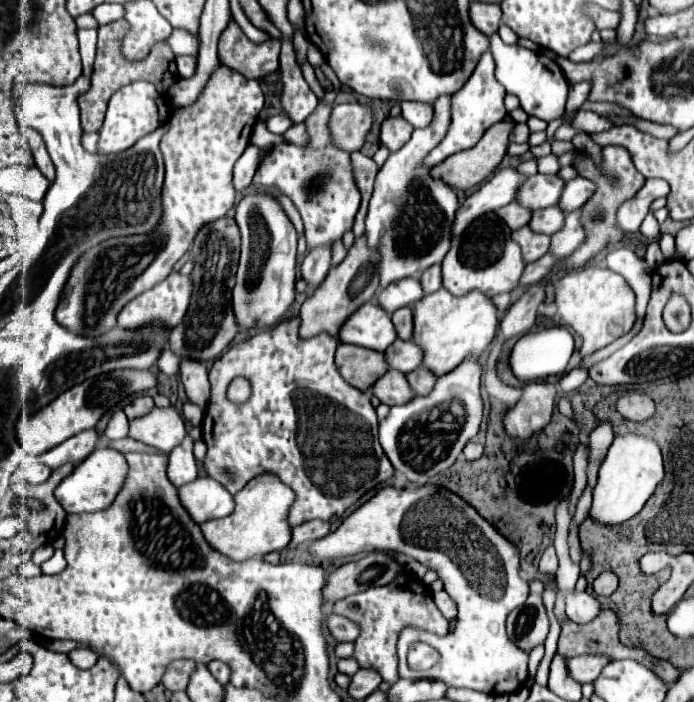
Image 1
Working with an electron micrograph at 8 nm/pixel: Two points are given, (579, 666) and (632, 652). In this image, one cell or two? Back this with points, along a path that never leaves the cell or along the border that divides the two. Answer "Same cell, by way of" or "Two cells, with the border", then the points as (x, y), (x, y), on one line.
Two cells, with the border (567, 659), (573, 658), (574, 656), (581, 656), (584, 654), (605, 654), (608, 655), (612, 660)

